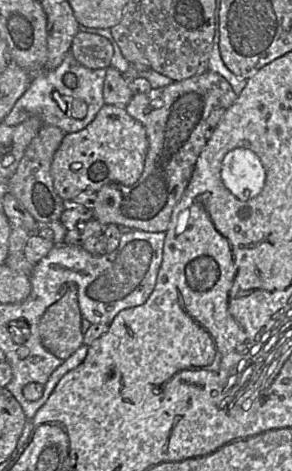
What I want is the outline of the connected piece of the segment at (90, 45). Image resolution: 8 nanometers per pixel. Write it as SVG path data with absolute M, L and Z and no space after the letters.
M79 31L72 40L69 52L88 69L106 70L111 67L114 48L111 42L101 35Z

